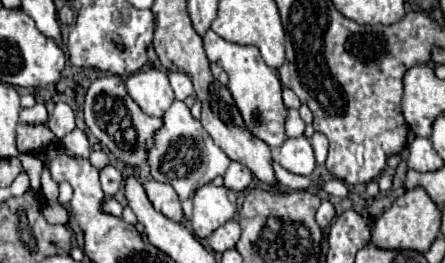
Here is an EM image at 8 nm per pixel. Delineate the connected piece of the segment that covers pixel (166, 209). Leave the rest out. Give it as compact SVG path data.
M150 180L144 186L148 200L152 202L152 206L162 212L166 218L174 220L174 222L182 222L182 206L180 206L180 198L174 192L174 188L170 184L164 182L156 182Z

